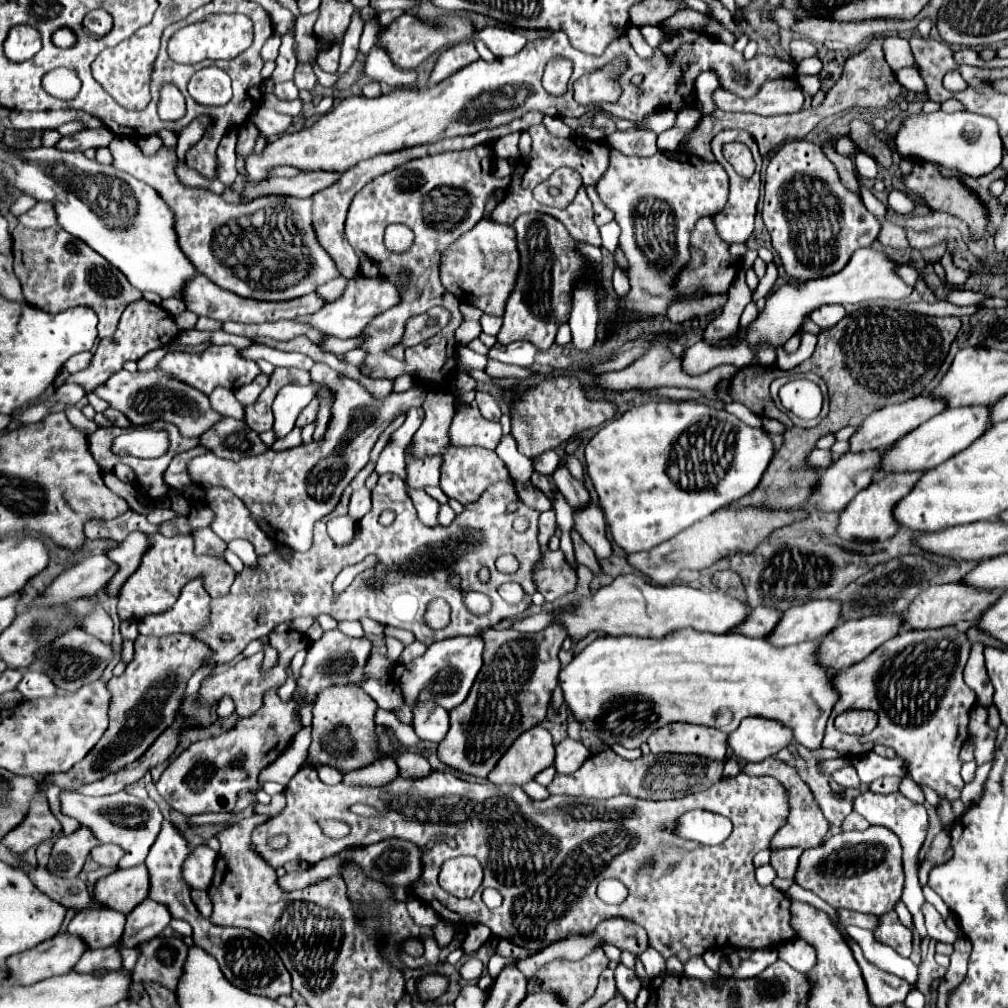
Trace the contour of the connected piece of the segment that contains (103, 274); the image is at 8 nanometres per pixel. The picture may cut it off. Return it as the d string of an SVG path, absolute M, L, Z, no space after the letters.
M18 225L12 231L12 253L16 277L20 279L24 299L48 313L60 313L68 307L86 305L92 307L100 319L98 337L108 337L116 331L122 311L128 303L138 301L142 297L116 267L112 267L104 257L96 255L86 243L74 239L60 225L50 229L28 229Z

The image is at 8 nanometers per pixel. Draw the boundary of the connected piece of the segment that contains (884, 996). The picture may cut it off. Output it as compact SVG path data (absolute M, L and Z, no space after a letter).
M846 939L848 947L852 949L854 953L854 959L858 961L860 969L862 969L862 977L866 981L866 987L868 987L868 995L872 997L872 1003L880 1005L880 1007L886 1007L886 1005L892 1005L892 1003L898 1003L898 1001L904 1001L908 991L912 989L912 985L892 973L886 973L882 969L878 969L876 965L872 965L860 945L854 941L854 939Z

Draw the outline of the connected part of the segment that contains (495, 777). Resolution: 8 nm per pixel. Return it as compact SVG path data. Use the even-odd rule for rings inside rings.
M536 725L502 755L500 763L488 775L488 781L502 785L524 785L532 781L540 771L554 763L554 741L552 735L542 727Z

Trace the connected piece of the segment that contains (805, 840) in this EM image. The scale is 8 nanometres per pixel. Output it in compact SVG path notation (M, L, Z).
M768 757L766 761L760 761L760 763L746 763L744 767L744 773L750 775L750 777L774 777L780 781L780 785L786 789L788 793L788 809L790 809L790 815L788 815L788 821L786 825L782 825L776 835L772 837L770 841L770 849L786 849L786 847L800 847L800 849L812 849L812 847L820 847L822 841L824 841L824 835L828 831L828 821L824 819L820 807L816 805L808 785L800 779L798 771L782 761L778 761L776 757Z

